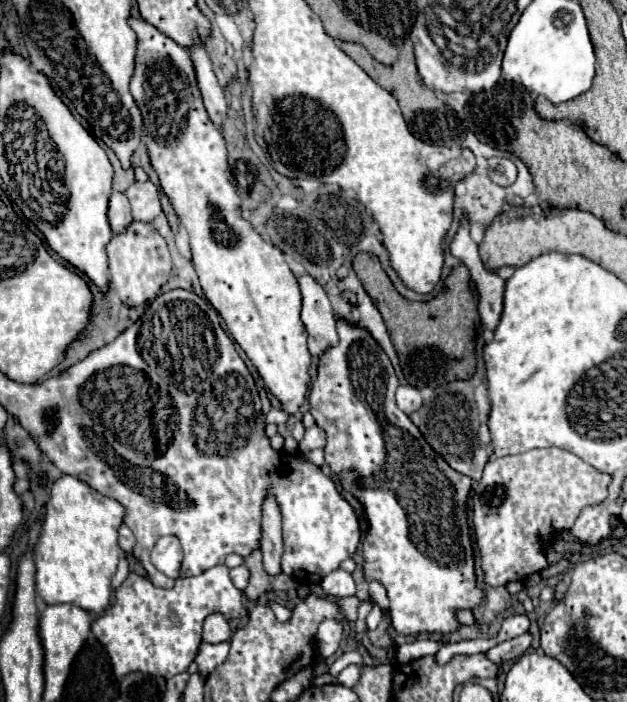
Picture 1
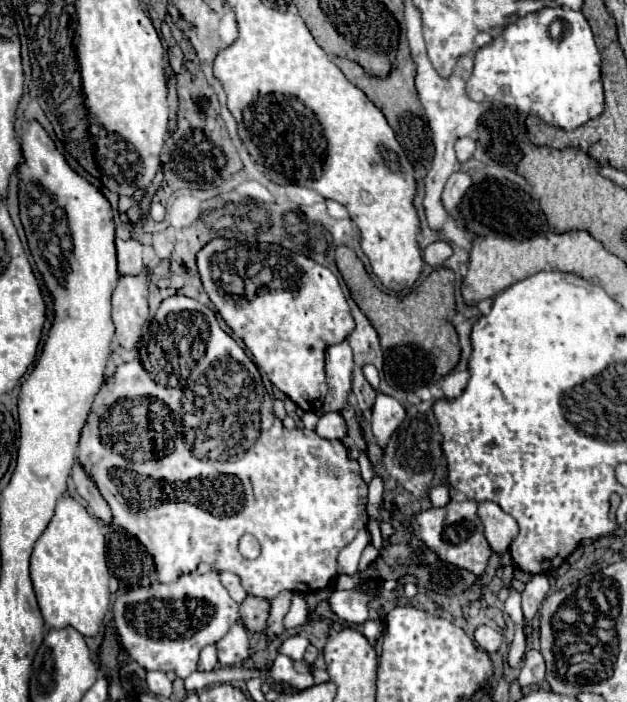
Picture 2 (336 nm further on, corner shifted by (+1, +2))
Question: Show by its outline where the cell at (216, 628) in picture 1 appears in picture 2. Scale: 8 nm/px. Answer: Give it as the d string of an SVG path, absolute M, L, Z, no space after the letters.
M207 645L201 651L201 659L199 659L199 671L213 671L217 667L217 647L215 645Z

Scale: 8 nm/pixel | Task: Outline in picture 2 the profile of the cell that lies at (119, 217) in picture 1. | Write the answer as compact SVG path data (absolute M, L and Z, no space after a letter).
M117 239L117 261L121 275L137 275L145 269L143 259L143 245L137 239Z

